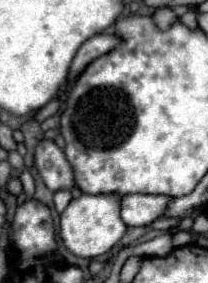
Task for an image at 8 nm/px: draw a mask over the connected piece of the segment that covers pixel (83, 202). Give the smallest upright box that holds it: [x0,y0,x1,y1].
[59,194,127,258]

